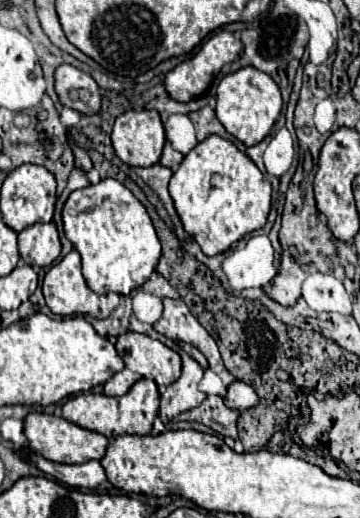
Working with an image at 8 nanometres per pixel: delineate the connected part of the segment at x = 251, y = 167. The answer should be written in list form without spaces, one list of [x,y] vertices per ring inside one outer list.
[[[209,135],[183,157],[169,181],[169,195],[185,231],[205,255],[231,249],[247,233],[261,229],[271,211],[271,183],[243,151],[217,135]]]

